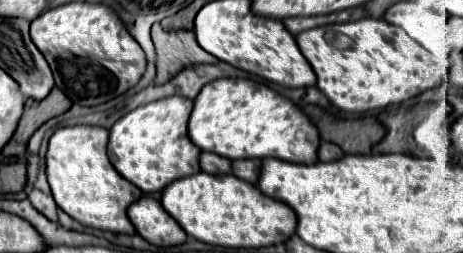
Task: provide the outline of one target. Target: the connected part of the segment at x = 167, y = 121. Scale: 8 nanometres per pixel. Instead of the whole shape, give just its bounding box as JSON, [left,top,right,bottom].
[107,96,201,194]

